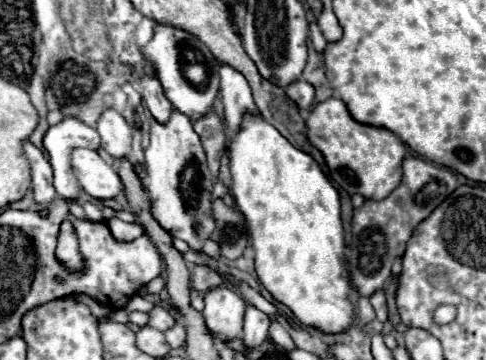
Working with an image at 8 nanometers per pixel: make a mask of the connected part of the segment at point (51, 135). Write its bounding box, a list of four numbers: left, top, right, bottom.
[43,116,99,202]

